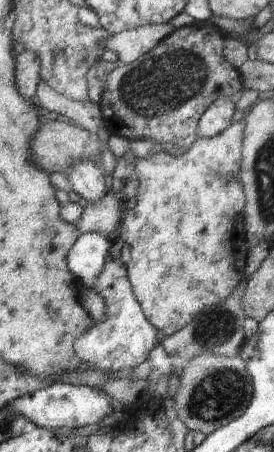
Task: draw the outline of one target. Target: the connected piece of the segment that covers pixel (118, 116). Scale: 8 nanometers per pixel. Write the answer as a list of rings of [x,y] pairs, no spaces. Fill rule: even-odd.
[[[212,21],[193,22],[174,30],[156,48],[140,56],[138,60],[130,64],[119,64],[114,68],[108,74],[98,103],[109,132],[129,141],[150,138],[159,145],[171,142],[188,150],[199,137],[197,128],[204,111],[217,98],[234,96],[244,89],[239,69],[235,69],[224,58],[225,39],[225,34]]]

